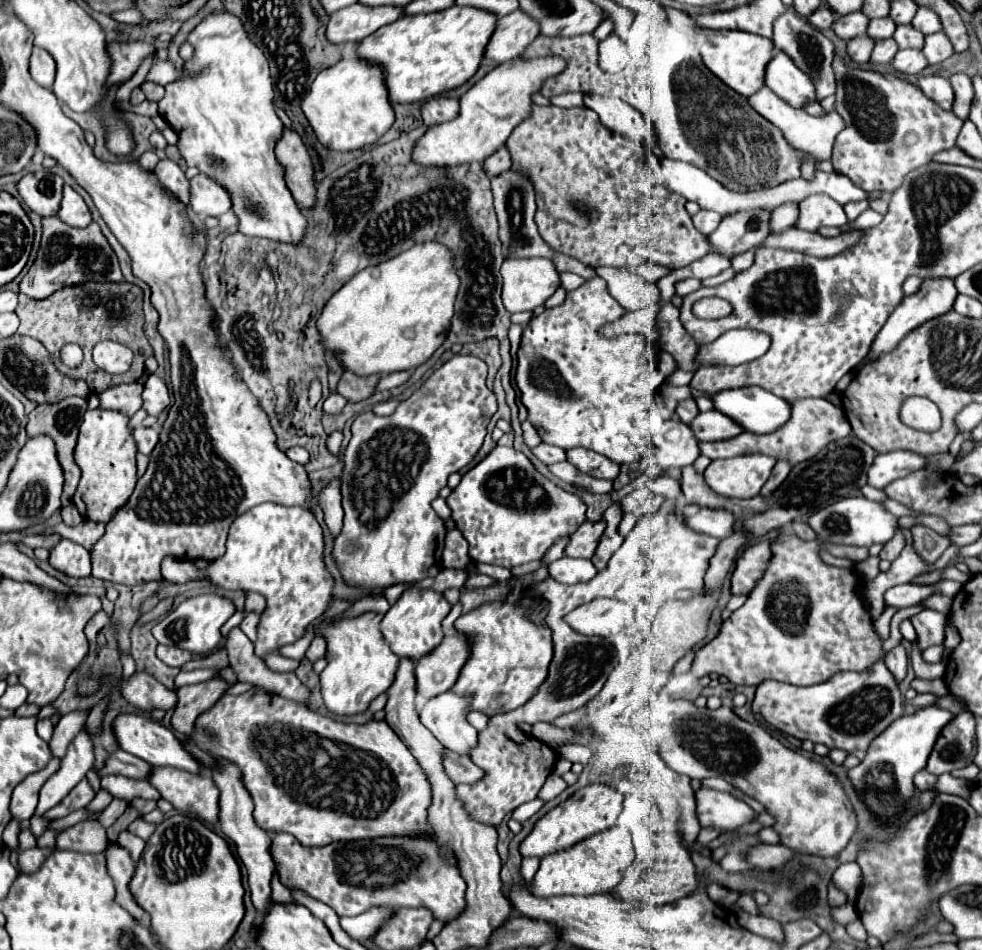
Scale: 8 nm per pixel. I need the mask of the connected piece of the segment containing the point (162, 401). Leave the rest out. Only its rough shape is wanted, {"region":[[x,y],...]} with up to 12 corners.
{"region":[[157,375],[143,389],[143,409],[159,415],[169,405],[169,389]]}

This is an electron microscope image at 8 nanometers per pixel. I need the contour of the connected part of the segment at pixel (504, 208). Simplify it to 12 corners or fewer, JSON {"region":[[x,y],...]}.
{"region":[[509,169],[491,179],[499,237],[511,257],[547,257],[585,279],[595,269],[539,237],[535,189]]}

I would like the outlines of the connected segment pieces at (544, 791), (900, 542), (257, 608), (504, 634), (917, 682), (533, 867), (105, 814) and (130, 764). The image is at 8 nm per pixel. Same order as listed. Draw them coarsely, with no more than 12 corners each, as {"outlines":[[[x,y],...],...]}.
{"outlines":[[[557,773],[541,787],[537,797],[543,801],[555,799],[565,791],[565,783]],[[901,529],[893,541],[885,543],[879,557],[887,561],[895,561],[899,557],[905,539]],[[247,593],[245,611],[261,615],[265,597],[259,593]],[[509,603],[459,617],[473,641],[453,693],[489,717],[547,679],[551,629]],[[943,679],[911,681],[917,693],[933,693],[937,699],[949,693]],[[537,857],[523,859],[523,879],[533,881],[541,859]],[[114,798],[98,821],[108,828],[127,807],[126,801]],[[123,753],[109,755],[99,777],[109,773],[147,779],[151,765]]]}

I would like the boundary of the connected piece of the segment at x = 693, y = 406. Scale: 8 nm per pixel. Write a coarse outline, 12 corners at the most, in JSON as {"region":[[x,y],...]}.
{"region":[[687,398],[677,407],[677,417],[691,423],[699,415],[693,398]]}

